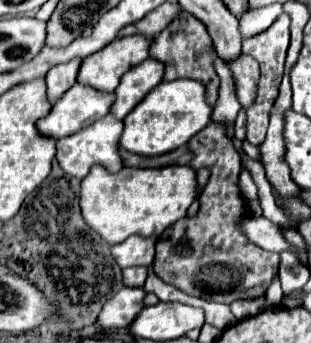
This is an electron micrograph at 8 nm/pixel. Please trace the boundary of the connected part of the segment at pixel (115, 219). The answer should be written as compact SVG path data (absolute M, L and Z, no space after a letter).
M94 165L82 179L80 207L84 221L110 245L116 245L134 233L142 237L160 235L166 227L186 217L196 197L196 171L188 165L168 165L160 169L124 167L118 173L108 173L102 165Z

